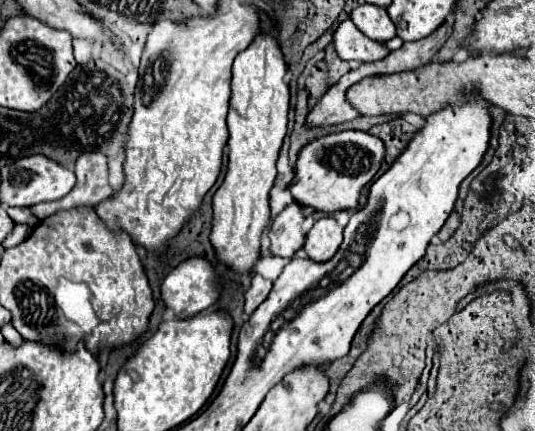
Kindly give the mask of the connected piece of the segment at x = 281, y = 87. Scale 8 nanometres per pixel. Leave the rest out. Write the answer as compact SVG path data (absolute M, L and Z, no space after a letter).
M263 26L255 40L245 48L233 62L233 78L231 78L231 104L229 104L229 166L223 184L213 196L213 232L211 242L217 250L219 262L229 266L233 272L251 272L259 260L261 250L261 234L269 224L269 190L277 176L275 162L281 150L285 132L287 132L287 112L289 112L289 84L285 82L287 62L279 44L279 30L269 30Z

